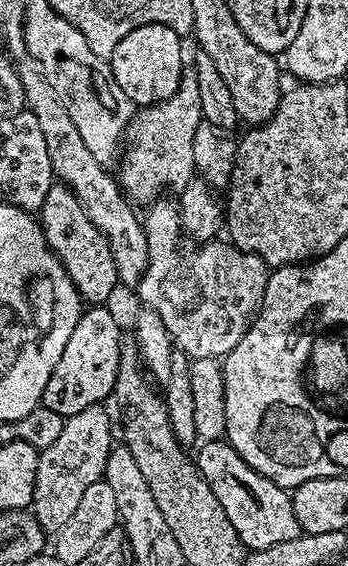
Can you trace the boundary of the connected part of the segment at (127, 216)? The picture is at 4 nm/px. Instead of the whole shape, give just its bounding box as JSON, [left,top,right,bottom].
[16,59,149,286]

